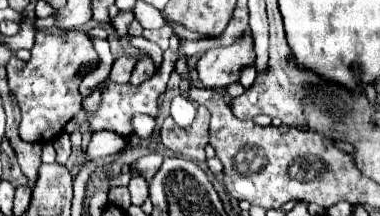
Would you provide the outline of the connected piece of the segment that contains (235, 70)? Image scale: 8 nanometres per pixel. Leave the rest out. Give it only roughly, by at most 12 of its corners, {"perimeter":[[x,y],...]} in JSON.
{"perimeter":[[250,27],[230,47],[206,51],[198,79],[206,89],[238,81],[255,63]]}

